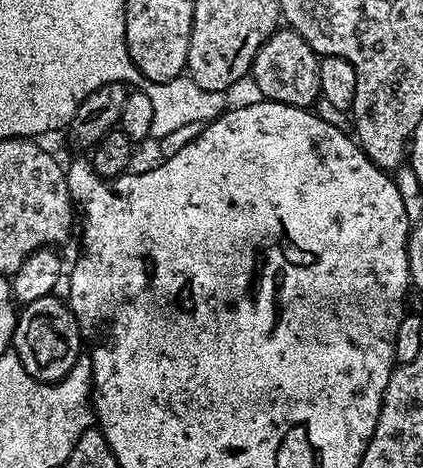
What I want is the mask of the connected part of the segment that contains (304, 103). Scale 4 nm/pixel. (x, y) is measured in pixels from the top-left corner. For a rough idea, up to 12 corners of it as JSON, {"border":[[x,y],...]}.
{"border":[[293,29],[257,51],[251,80],[265,101],[311,110],[320,57]]}

